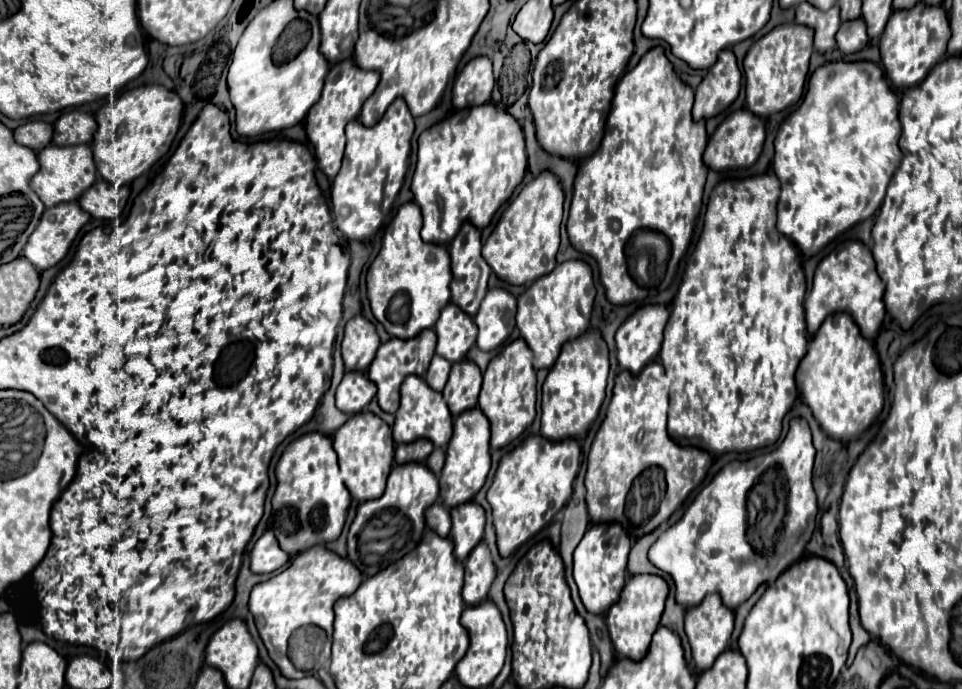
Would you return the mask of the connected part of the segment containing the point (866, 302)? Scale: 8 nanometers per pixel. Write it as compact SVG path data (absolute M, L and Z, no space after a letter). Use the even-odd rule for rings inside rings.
M850 242L846 248L844 244L836 250L832 250L816 268L814 272L814 284L812 290L804 302L806 308L806 324L808 332L814 334L824 318L832 312L848 312L864 338L874 340L880 324L884 320L886 308L884 308L884 284L876 272L876 262L872 258L872 252L862 242Z

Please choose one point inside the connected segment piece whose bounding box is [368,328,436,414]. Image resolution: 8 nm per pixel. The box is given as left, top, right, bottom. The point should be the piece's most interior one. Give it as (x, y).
(396, 359)

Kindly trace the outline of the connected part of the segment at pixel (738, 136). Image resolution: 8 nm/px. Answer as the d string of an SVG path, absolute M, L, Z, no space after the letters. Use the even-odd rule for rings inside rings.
M736 110L732 112L712 134L706 152L704 152L704 164L712 170L728 170L728 168L746 168L752 166L764 144L764 122L750 110Z

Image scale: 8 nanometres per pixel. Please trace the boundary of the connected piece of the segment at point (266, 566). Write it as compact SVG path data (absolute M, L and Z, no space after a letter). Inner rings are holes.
M266 530L250 552L250 568L256 574L274 572L280 566L284 566L286 560L288 560L288 554L278 546L278 540L272 530Z

